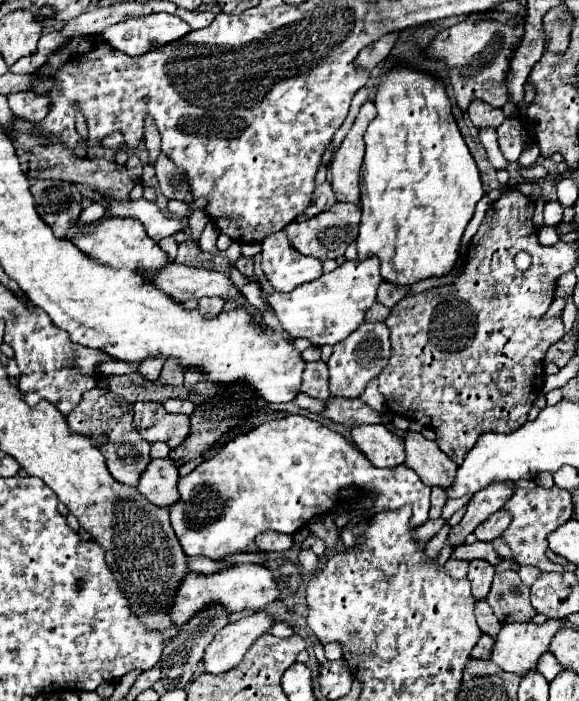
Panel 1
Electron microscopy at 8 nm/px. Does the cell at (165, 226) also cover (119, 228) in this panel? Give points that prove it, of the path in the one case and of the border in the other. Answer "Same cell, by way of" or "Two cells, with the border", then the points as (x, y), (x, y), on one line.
Two cells, with the border (108, 217), (116, 216), (121, 218), (138, 219), (140, 223), (144, 224), (144, 227), (146, 228), (148, 235), (152, 237), (154, 241), (158, 242)

